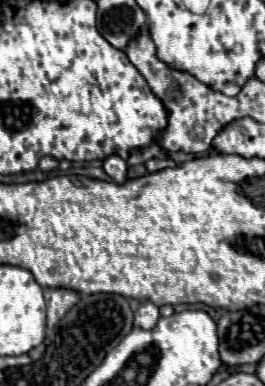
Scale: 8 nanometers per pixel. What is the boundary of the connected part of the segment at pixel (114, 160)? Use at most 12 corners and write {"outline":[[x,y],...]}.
{"outline":[[118,155],[104,161],[114,183],[126,181],[126,161]]}

